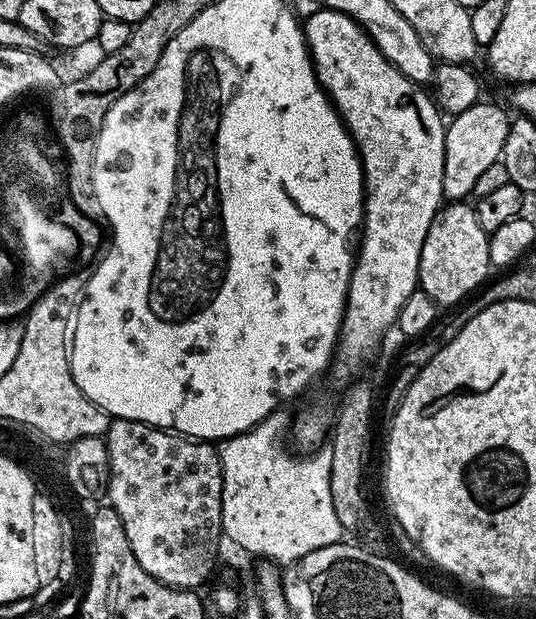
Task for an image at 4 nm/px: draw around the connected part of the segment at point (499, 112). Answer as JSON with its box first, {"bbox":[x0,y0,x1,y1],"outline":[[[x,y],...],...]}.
{"bbox":[442,100,510,200],"outline":[[[479,100],[447,123],[444,132],[444,168],[442,188],[445,199],[464,200],[472,194],[474,183],[490,164],[501,161],[510,114],[492,102]]]}

